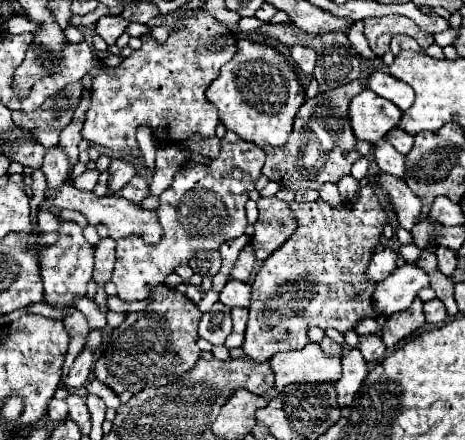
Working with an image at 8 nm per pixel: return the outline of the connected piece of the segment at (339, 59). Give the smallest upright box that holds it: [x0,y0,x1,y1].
[259,23,361,93]

